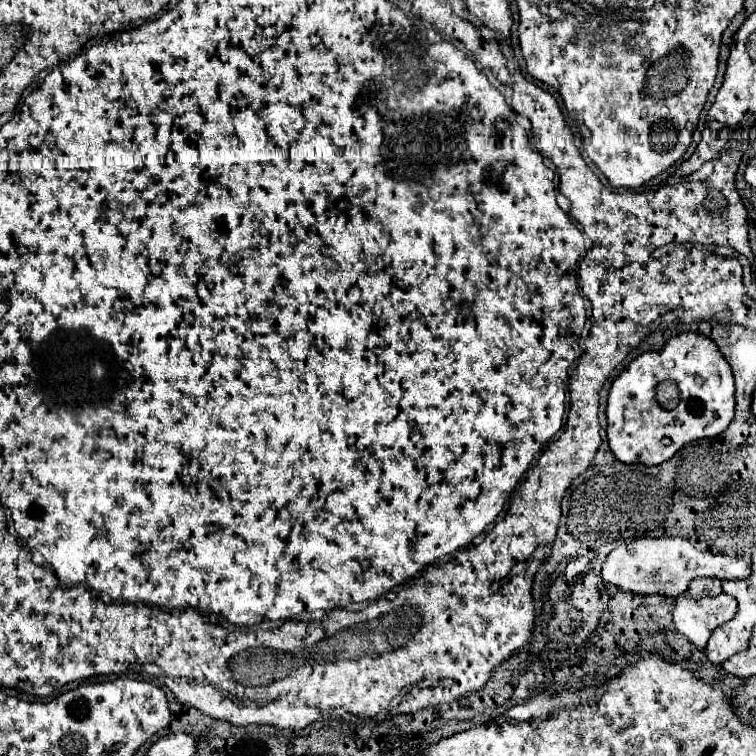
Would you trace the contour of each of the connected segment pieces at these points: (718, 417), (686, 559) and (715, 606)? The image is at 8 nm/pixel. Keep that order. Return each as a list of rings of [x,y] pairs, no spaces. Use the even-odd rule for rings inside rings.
[[[691,332],[679,334],[673,336],[659,352],[643,352],[641,356],[637,356],[613,382],[607,400],[609,448],[615,454],[615,458],[619,458],[621,462],[657,466],[667,462],[679,448],[683,448],[689,442],[719,436],[723,430],[727,430],[733,416],[735,416],[735,384],[733,384],[731,366],[727,364],[719,348],[713,344],[713,340]],[[663,380],[675,382],[679,388],[681,400],[673,410],[665,410],[655,400],[655,386]]]
[[[637,538],[607,554],[601,578],[607,584],[637,594],[677,596],[681,594],[681,584],[689,584],[685,570],[691,564],[697,564],[697,548],[685,538]]]
[[[721,594],[711,600],[691,600],[689,608],[681,616],[681,606],[675,610],[675,628],[687,636],[699,650],[705,650],[711,632],[729,622],[737,614],[737,600],[733,596]]]

